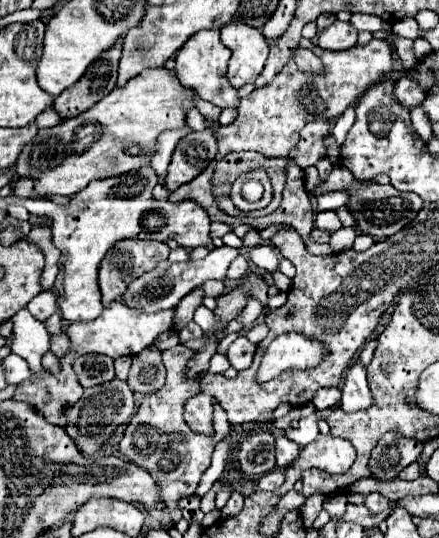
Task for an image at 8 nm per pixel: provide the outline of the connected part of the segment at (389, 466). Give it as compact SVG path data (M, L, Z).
M387 432L379 438L377 446L373 448L369 466L373 472L373 478L379 480L393 480L397 474L413 464L423 450L423 444L415 438L407 438L395 432Z

